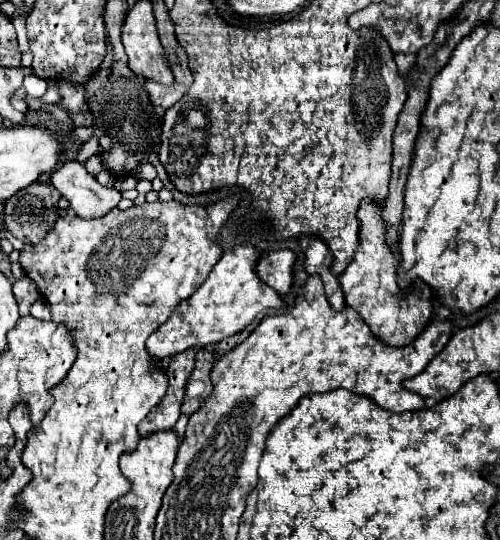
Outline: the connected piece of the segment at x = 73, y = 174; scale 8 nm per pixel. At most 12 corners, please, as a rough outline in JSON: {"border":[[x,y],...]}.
{"border":[[78,162],[58,166],[52,186],[80,218],[102,218],[120,202]]}

